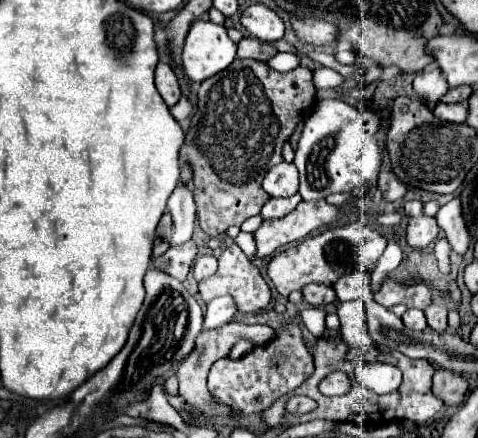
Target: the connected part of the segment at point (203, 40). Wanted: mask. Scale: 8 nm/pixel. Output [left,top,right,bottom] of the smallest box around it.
[182,20,236,84]

